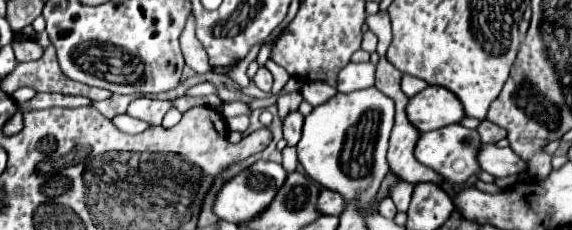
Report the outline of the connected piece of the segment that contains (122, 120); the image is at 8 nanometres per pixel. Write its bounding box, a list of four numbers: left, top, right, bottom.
[113,114,149,134]

